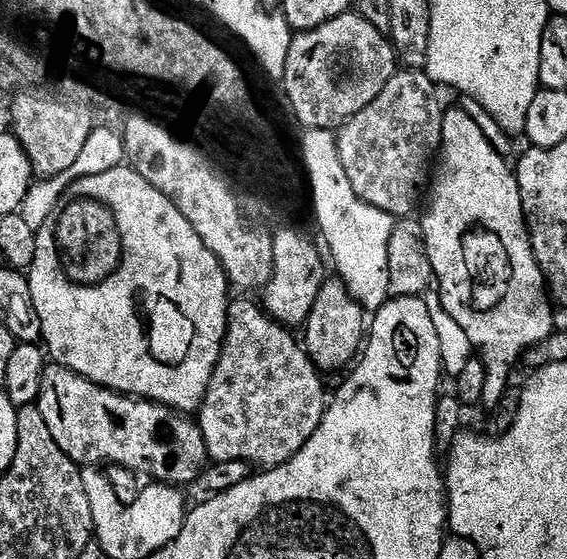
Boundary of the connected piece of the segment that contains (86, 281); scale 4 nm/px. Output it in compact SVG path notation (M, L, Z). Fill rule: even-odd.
M128 165L116 167L107 173L95 173L91 177L76 179L69 186L67 199L70 199L70 203L66 202L60 208L61 216L60 211L56 216L57 228L52 231L49 225L45 225L36 232L37 248L33 254L33 261L27 268L29 292L33 298L33 308L39 317L40 330L45 330L44 346L48 354L52 358L54 355L57 358L54 360L60 366L70 367L77 375L82 375L93 383L100 383L110 391L161 403L165 407L172 407L178 413L200 412L201 403L205 400L205 394L211 385L211 377L221 356L221 347L225 344L225 334L229 332L231 284L215 253L207 249L203 237L199 237L191 221L183 217L183 213L173 204L173 200L151 186L138 171L134 171Z

